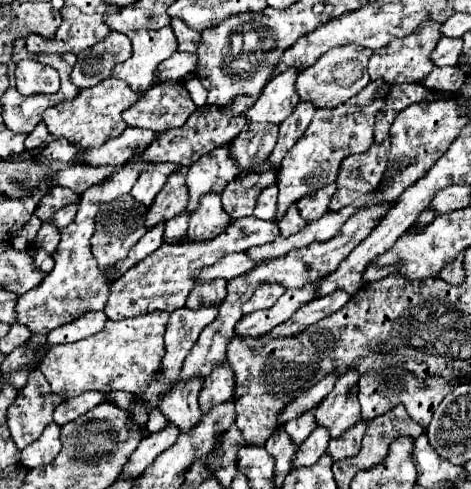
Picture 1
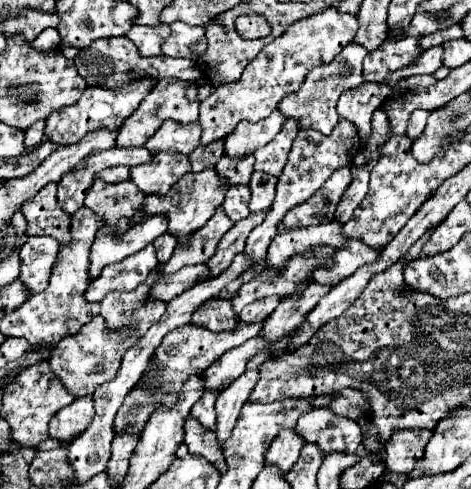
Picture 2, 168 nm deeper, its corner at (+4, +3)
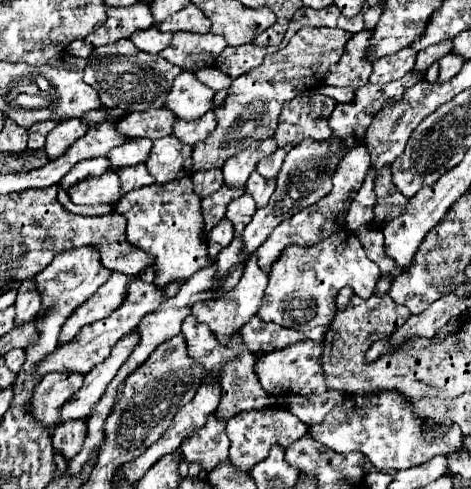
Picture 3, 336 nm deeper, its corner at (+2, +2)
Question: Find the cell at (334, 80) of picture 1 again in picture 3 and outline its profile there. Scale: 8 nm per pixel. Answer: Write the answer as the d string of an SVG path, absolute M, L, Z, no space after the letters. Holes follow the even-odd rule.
M310 91L290 101L282 111L274 135L278 147L284 147L288 143L298 145L302 139L316 139L316 141L328 139L330 137L328 117L334 105L336 105L334 99L324 97L318 91Z

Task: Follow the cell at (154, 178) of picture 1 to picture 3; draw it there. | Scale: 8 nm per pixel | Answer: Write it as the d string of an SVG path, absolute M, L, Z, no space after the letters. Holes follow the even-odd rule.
M160 137L154 141L154 147L146 159L146 169L158 185L170 183L178 177L186 177L192 173L190 153L192 147L182 145L176 137Z

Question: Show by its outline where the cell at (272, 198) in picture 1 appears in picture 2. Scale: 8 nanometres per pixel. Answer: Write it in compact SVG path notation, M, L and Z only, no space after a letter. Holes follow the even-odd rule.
M252 172L252 180L250 180L250 192L252 192L250 212L260 212L260 210L266 210L268 206L272 206L274 192L276 192L276 182L278 182L278 178L274 178L270 174Z

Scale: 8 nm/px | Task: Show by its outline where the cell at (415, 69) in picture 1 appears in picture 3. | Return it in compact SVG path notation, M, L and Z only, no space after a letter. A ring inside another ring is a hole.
M406 47L390 57L380 57L376 59L374 71L370 75L370 83L390 83L396 81L400 77L404 77L408 71L414 69L416 63L416 49L414 47Z

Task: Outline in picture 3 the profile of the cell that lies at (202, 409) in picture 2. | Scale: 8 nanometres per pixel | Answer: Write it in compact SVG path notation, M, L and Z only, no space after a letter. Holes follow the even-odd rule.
M214 413L210 415L210 421L194 433L194 437L186 437L182 441L180 449L184 459L200 463L206 471L214 469L220 461L228 459L228 447L230 441L226 437L226 421L218 419Z

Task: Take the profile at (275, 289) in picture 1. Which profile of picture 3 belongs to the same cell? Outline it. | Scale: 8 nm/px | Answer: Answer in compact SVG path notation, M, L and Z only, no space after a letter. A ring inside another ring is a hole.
M254 315L240 329L240 333L242 333L242 339L248 345L248 349L256 355L258 351L270 353L270 351L282 349L282 347L286 347L286 345L290 345L294 341L300 341L300 339L322 341L326 329L316 327L316 329L312 329L308 333L300 333L296 329L286 329L286 327L280 327L280 325L274 325L274 323L266 323L266 321L262 321L260 317Z

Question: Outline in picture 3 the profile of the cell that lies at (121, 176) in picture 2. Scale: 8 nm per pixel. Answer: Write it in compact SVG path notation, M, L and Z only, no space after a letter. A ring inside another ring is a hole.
M144 163L138 165L130 165L130 169L118 169L118 177L122 183L122 189L128 193L132 189L144 187L144 185L152 185L154 177L150 177L150 173L146 171Z

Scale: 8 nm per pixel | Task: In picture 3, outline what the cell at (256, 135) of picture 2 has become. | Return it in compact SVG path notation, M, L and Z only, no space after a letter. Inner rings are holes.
M274 137L266 139L266 141L254 141L254 145L250 145L248 149L244 149L242 153L230 157L230 161L224 163L224 183L228 187L244 187L250 173L256 169L258 161L262 157L268 157L270 153L276 151L276 141Z

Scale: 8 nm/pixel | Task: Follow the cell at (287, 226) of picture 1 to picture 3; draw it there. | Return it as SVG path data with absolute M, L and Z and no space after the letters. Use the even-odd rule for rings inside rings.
M338 229L338 233L332 233L326 241L312 245L310 249L290 245L282 251L282 257L274 261L274 269L270 271L258 317L302 331L310 331L318 325L330 325L336 315L336 293L342 287L352 287L360 299L368 299L374 295L378 277L380 269L372 259L368 259L356 233Z

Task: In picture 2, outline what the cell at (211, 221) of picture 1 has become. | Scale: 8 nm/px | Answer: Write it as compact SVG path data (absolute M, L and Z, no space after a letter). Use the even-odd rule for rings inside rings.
M218 208L216 214L212 216L212 220L208 220L208 224L204 224L204 228L200 228L200 232L196 232L196 236L192 236L192 244L188 244L188 248L176 248L172 254L172 260L162 264L162 268L158 268L158 270L162 274L174 274L182 266L204 264L216 252L220 238L232 226L234 226L234 222L224 214L222 208Z

